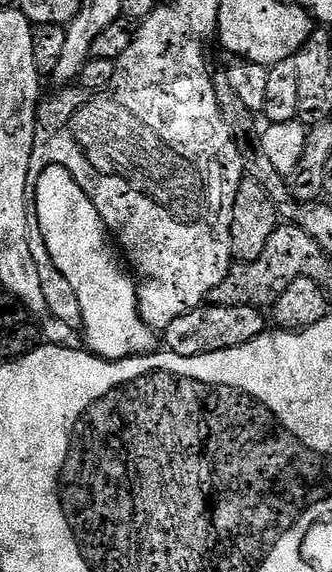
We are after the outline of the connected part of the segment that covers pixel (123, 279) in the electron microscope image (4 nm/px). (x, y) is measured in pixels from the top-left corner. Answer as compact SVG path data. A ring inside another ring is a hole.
M52 163L39 172L34 179L34 223L40 226L39 238L46 245L52 258L52 265L70 281L70 289L78 297L78 305L82 311L84 322L82 334L88 338L87 350L100 356L101 359L132 359L136 355L149 354L157 346L158 335L155 330L144 323L140 315L138 287L133 276L126 270L125 264L116 260L118 251L110 241L110 232L105 227L98 209L90 201L90 197L76 184L76 178L59 163Z

